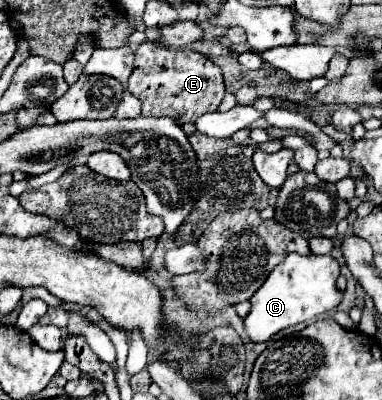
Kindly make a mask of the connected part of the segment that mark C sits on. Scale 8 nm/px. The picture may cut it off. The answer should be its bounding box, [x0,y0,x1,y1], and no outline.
[245,254,343,342]

